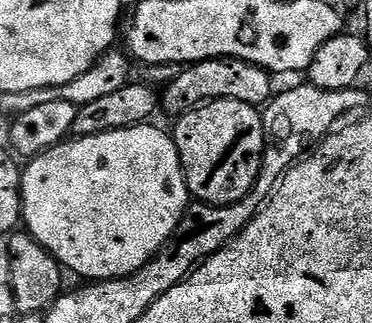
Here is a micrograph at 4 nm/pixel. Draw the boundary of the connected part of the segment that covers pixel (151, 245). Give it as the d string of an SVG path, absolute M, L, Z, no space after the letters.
M141 125L127 127L117 131L98 133L90 137L72 137L67 141L51 147L49 151L35 156L29 167L25 166L22 171L22 201L24 202L23 226L28 234L33 235L42 246L60 262L61 268L73 271L81 275L84 281L103 281L106 279L121 279L132 275L138 269L142 269L151 259L155 259L157 253L166 245L166 241L176 231L176 226L182 221L185 211L190 206L188 186L184 180L184 170L178 157L176 142L167 130L153 125Z

